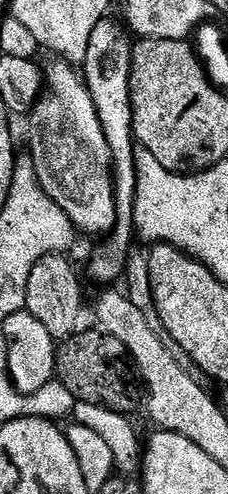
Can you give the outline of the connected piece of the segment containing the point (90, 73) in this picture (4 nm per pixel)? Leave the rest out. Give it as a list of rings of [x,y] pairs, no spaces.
[[[112,17],[102,18],[92,31],[88,41],[88,52],[82,64],[82,73],[92,95],[93,105],[97,109],[108,147],[113,156],[114,198],[116,199],[116,225],[111,233],[105,234],[90,257],[90,273],[98,281],[114,281],[126,269],[126,260],[130,257],[130,244],[136,241],[133,232],[126,233],[125,221],[135,219],[135,192],[138,189],[138,172],[135,167],[136,142],[133,136],[134,120],[131,109],[131,55],[133,44],[127,28]]]

